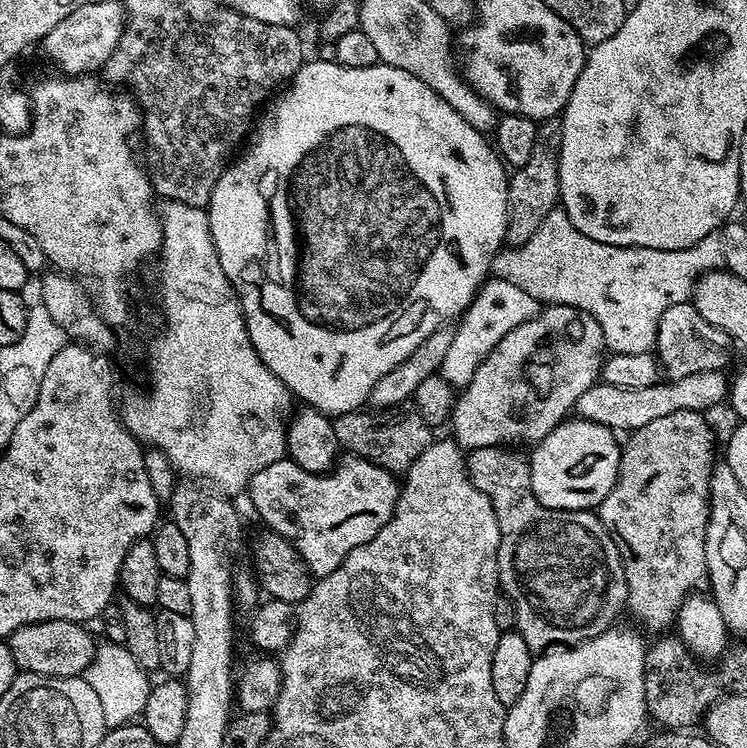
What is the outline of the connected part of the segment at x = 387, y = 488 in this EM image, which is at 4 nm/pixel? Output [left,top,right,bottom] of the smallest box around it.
[246,454,401,577]

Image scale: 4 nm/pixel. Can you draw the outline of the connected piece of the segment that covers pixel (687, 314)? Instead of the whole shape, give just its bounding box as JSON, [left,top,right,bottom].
[655,302,730,380]

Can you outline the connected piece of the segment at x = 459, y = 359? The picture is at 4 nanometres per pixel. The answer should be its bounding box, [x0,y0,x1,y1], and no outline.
[438,278,541,390]

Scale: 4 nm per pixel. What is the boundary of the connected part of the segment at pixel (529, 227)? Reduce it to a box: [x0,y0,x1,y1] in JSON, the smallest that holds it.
[507,122,560,248]

